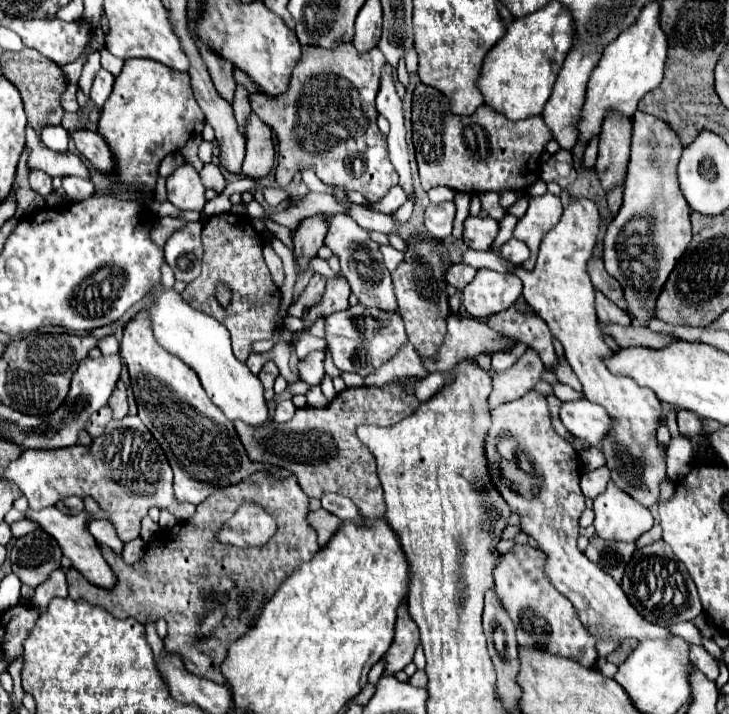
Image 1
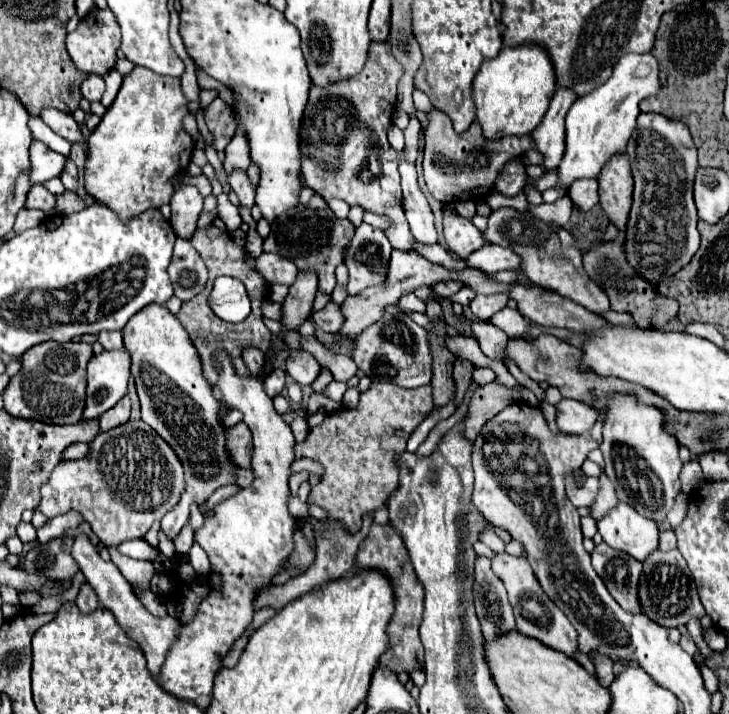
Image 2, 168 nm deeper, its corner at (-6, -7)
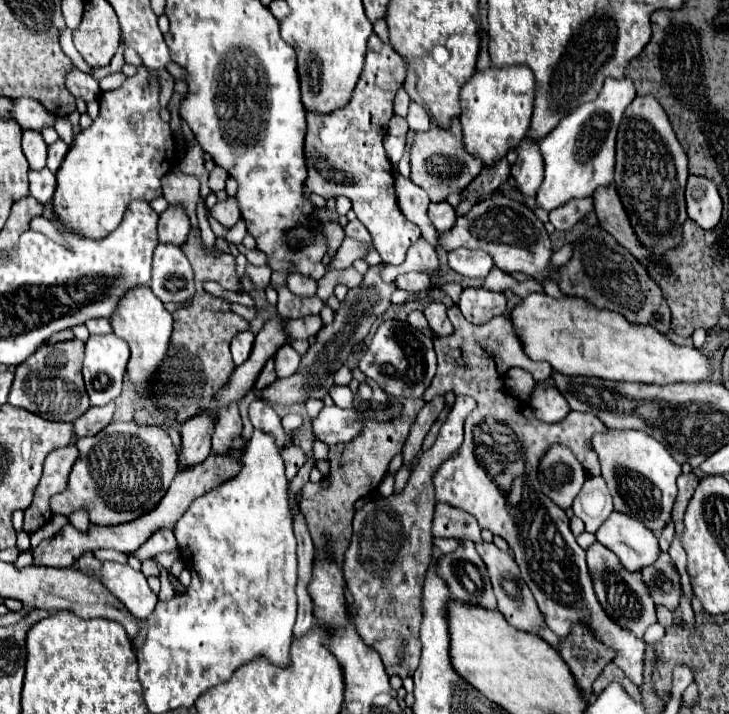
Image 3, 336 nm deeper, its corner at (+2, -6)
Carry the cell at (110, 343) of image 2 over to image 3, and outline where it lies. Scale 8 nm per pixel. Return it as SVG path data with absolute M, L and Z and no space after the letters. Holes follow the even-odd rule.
M91 319L85 325L91 335L109 335L111 333L111 323L107 319Z

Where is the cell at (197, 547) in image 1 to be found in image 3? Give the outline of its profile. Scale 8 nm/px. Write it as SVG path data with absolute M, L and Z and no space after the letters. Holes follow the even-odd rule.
M293 445L289 449L283 449L283 461L285 461L285 471L287 471L287 481L291 483L299 467L305 463L305 453L297 445Z

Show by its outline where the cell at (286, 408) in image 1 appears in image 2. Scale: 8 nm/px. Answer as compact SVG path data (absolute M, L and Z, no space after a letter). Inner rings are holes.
M297 416L297 418L291 422L291 430L293 430L297 442L305 442L305 440L307 440L307 432L309 432L309 428L307 428L307 420L305 420L305 418Z

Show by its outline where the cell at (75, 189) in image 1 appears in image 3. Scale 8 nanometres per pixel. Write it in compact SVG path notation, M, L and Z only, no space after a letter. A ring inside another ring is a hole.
M57 141L53 145L49 145L49 157L47 157L47 169L51 169L51 173L57 173L65 155L69 151L69 145L65 141Z

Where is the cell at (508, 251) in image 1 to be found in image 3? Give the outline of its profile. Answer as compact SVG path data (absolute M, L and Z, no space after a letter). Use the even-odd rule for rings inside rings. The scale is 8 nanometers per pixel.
M455 249L449 253L449 267L461 273L463 277L483 279L495 267L495 263L491 261L491 255L487 255L485 251Z

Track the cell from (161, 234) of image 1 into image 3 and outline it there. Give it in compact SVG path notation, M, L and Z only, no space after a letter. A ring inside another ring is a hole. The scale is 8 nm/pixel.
M227 197L225 201L217 201L217 205L209 213L213 219L217 219L225 227L233 227L241 219L239 205L237 205L235 197Z

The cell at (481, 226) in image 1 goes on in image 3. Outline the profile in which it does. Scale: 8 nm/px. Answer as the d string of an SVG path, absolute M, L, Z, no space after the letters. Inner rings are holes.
M441 201L441 203L429 205L429 219L435 225L435 229L443 233L443 231L451 231L457 215L455 215L455 209L447 201Z

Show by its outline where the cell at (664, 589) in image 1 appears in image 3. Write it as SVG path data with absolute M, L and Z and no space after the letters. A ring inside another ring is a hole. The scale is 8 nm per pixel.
M661 553L653 565L643 567L641 575L657 607L667 607L669 611L675 611L679 607L681 581L669 553Z

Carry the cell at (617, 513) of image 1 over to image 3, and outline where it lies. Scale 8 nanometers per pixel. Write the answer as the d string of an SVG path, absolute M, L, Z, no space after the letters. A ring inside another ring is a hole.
M613 511L595 535L597 541L611 549L629 571L651 565L661 553L651 529L619 511Z

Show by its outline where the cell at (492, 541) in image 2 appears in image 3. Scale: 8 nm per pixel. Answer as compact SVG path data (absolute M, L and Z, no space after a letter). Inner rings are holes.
M441 503L435 507L433 535L435 537L455 537L455 539L465 537L465 539L471 539L473 543L483 541L481 527L469 513L441 505Z

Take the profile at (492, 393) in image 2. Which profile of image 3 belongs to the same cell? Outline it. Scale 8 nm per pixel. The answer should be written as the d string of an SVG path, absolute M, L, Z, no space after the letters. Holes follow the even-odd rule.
M461 395L443 421L431 449L427 449L411 471L405 489L387 499L377 497L365 503L353 519L353 539L345 551L343 575L355 599L355 629L367 647L381 655L387 675L411 677L419 665L421 641L421 589L427 565L433 555L431 521L435 511L433 475L451 453L463 443L465 417L475 409L475 399Z

